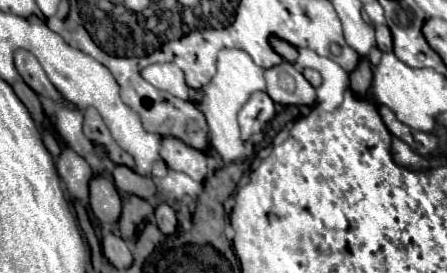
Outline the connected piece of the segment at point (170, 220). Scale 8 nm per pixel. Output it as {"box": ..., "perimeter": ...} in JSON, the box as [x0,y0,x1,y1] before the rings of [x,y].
{"box":[156,203,178,235],"perimeter":[[[166,203],[158,205],[158,207],[156,207],[156,223],[158,223],[158,227],[160,227],[160,231],[162,231],[164,235],[174,233],[174,231],[176,231],[176,225],[178,225],[174,209],[168,207]]]}

